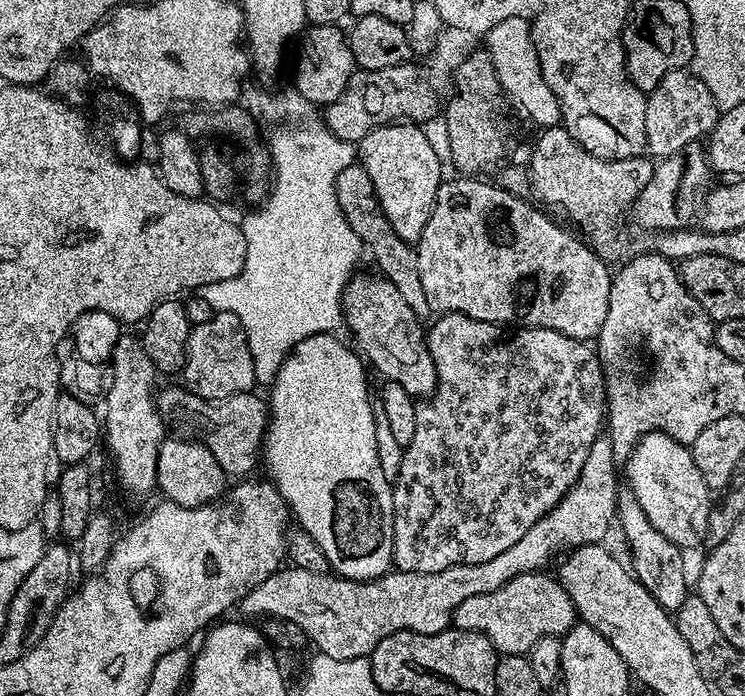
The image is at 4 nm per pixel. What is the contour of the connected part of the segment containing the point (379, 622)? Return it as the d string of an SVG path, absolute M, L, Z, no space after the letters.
M611 439L596 440L594 446L590 446L590 454L586 454L582 474L560 499L558 506L534 522L534 526L530 526L526 535L518 538L510 550L490 558L490 562L459 564L434 574L389 570L379 580L346 580L328 572L284 566L271 572L263 582L254 586L254 590L250 590L250 594L240 599L239 615L244 618L277 616L298 622L298 626L306 630L309 641L317 644L323 655L339 660L371 657L376 644L395 632L447 632L454 610L462 606L466 598L474 598L474 594L490 594L490 590L506 586L506 582L518 578L518 574L547 569L552 559L555 561L573 548L607 541L608 531L614 528L616 520L616 467Z

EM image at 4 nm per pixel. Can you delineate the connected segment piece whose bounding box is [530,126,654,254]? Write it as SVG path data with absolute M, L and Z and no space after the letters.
M563 126L546 128L539 134L541 136L532 148L530 167L530 188L534 196L536 192L535 199L541 205L549 204L544 205L549 209L561 208L580 227L579 235L597 253L604 254L616 240L616 223L623 216L625 219L626 209L640 193L642 186L650 182L653 161L644 156L621 160L603 160L592 156Z

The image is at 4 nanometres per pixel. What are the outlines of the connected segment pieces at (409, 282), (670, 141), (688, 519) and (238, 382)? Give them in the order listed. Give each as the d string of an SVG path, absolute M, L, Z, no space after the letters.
M354 162L338 174L336 197L338 206L344 211L344 217L350 222L354 234L358 234L360 241L367 247L369 244L376 252L388 252L392 265L386 269L386 275L390 282L394 282L394 286L398 286L402 298L410 302L410 310L414 310L416 316L427 317L426 314L429 315L430 309L426 302L426 294L422 291L422 278L418 278L418 266L415 262L416 249L409 241L398 238L398 234L394 232L394 226L390 226L384 213L380 211L380 203L377 202L374 194L374 182L370 182L370 174L366 174L363 164Z
M679 68L666 74L653 92L646 96L646 142L647 151L653 157L663 158L681 152L688 144L697 143L716 124L718 109L714 94L706 87L706 82L698 78L688 68Z
M645 432L632 447L626 467L627 487L660 534L682 550L694 548L707 539L714 496L702 474L698 474L698 466L694 466L691 447L680 444L667 432Z
M218 312L210 318L210 322L193 327L188 335L182 379L183 387L204 400L230 398L230 394L250 392L257 387L256 363L250 354L246 330L234 314Z

